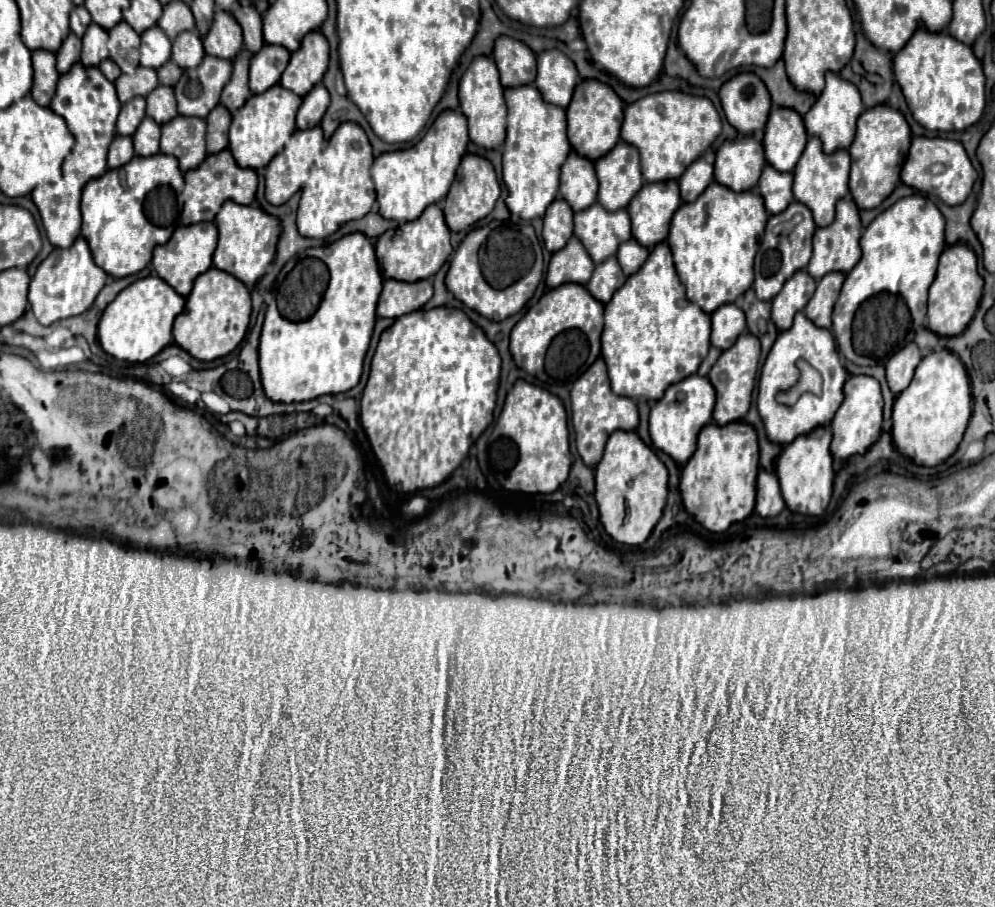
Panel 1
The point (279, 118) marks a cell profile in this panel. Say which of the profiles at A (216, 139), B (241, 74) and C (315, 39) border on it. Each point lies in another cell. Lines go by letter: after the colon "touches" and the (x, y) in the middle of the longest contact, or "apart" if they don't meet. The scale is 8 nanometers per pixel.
A: touches (228, 132)
B: touches (243, 105)
C: touches (290, 90)

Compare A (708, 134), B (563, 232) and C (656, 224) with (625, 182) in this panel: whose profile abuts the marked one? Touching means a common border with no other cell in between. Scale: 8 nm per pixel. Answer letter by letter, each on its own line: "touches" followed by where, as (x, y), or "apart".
A: touches (639, 157)
B: apart
C: touches (634, 195)

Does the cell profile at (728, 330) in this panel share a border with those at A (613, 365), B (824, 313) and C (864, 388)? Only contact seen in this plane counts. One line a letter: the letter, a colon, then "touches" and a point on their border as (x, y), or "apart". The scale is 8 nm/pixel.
A: touches (710, 331)
B: apart
C: apart

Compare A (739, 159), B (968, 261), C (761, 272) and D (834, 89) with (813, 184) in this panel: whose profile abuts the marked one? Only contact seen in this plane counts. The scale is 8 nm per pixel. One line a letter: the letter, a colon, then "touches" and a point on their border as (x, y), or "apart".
A: apart
B: apart
C: touches (808, 209)
D: touches (822, 146)

